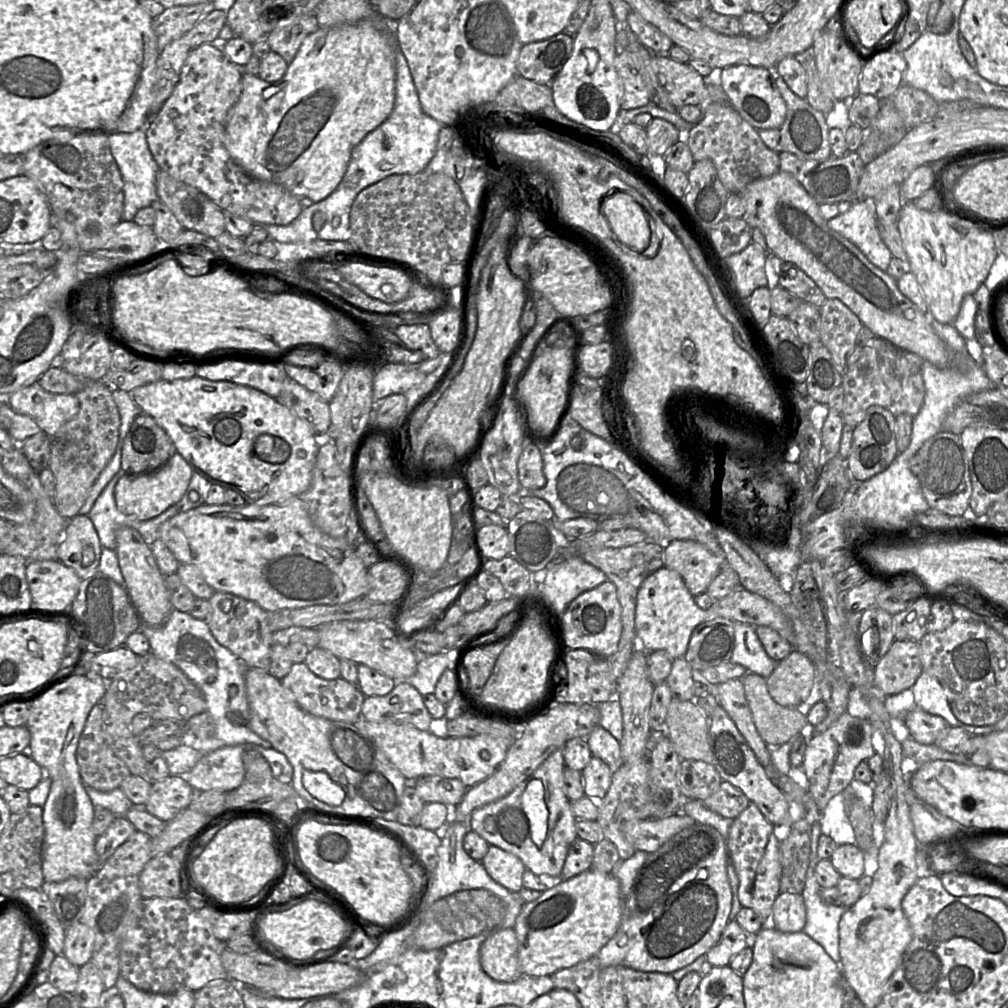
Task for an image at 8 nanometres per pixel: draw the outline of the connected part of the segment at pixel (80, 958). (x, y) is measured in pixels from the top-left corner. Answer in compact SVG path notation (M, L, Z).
M78 922L66 930L63 956L80 968L91 960L94 942L93 930Z

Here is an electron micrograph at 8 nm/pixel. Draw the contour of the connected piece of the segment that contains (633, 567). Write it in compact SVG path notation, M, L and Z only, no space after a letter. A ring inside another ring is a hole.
M645 541L632 546L620 548L605 548L598 551L589 551L582 555L582 559L600 569L607 576L617 590L617 598L621 606L622 631L618 648L623 648L627 643L636 641L635 611L638 589L643 581L652 573L664 566L662 548L654 541Z

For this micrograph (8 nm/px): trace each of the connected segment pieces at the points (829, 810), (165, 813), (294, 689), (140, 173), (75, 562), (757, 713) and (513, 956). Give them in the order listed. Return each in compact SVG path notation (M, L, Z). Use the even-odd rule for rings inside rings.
M842 794L835 795L821 812L821 833L832 838L837 845L857 846L854 830L845 814Z
M179 775L152 784L149 798L144 808L164 822L174 819L188 808L195 794L191 785Z
M304 662L293 663L290 672L281 679L283 687L294 696L297 704L306 712L332 721L355 723L361 718L364 694L357 685L343 678L326 680L315 675Z
M145 128L132 133L111 133L108 134L107 140L110 152L123 179L124 208L122 220L132 221L140 209L150 206L159 199L156 190L156 176L159 167L149 149Z
M88 515L68 519L67 527L58 546L58 560L73 569L80 579L98 571L102 545Z
M746 673L741 680L756 729L770 749L778 748L807 730L803 708L776 703L768 692L765 678Z
M513 928L490 935L480 947L480 963L493 980L511 983L522 976L518 960L518 939Z

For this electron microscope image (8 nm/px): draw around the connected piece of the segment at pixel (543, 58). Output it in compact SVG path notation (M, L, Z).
M561 32L522 46L517 73L538 84L549 85L572 53L574 38Z

